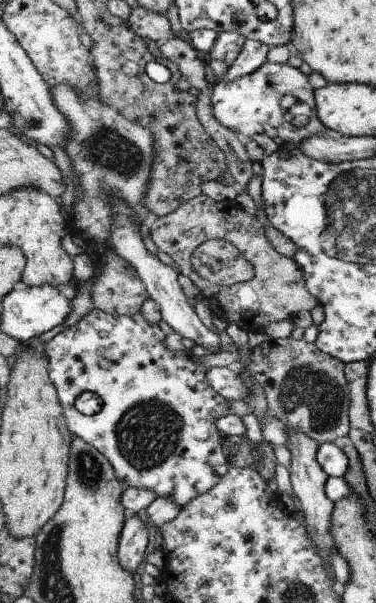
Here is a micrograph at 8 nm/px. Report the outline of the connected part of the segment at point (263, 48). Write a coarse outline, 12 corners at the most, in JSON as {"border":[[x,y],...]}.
{"border":[[247,39],[227,72],[213,83],[247,77],[266,63],[269,46]]}

